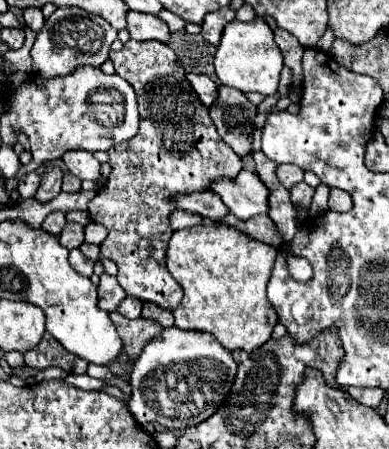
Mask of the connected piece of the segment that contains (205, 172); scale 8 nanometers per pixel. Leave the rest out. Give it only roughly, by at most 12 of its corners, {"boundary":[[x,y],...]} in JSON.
{"boundary":[[169,45],[111,51],[141,127],[89,215],[125,293],[173,311],[175,193],[237,177]]}

